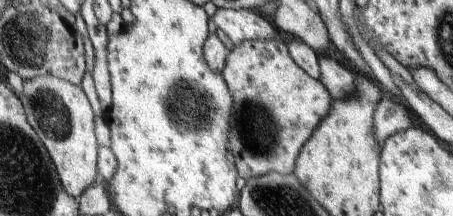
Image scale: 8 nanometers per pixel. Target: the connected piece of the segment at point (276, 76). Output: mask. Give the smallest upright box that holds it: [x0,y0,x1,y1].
[222,39,331,181]

